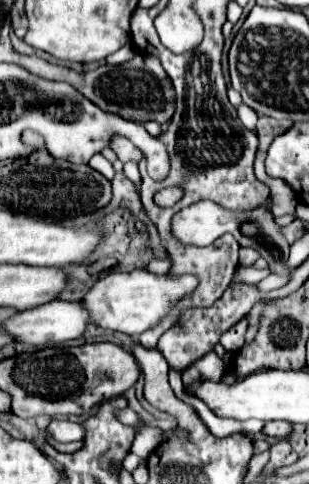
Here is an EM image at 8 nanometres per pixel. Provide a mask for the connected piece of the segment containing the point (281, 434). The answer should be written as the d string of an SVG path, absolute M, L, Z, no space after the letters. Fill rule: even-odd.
M281 421L265 423L265 427L261 429L261 433L267 435L269 439L287 439L289 431L291 431L291 423L281 423Z

